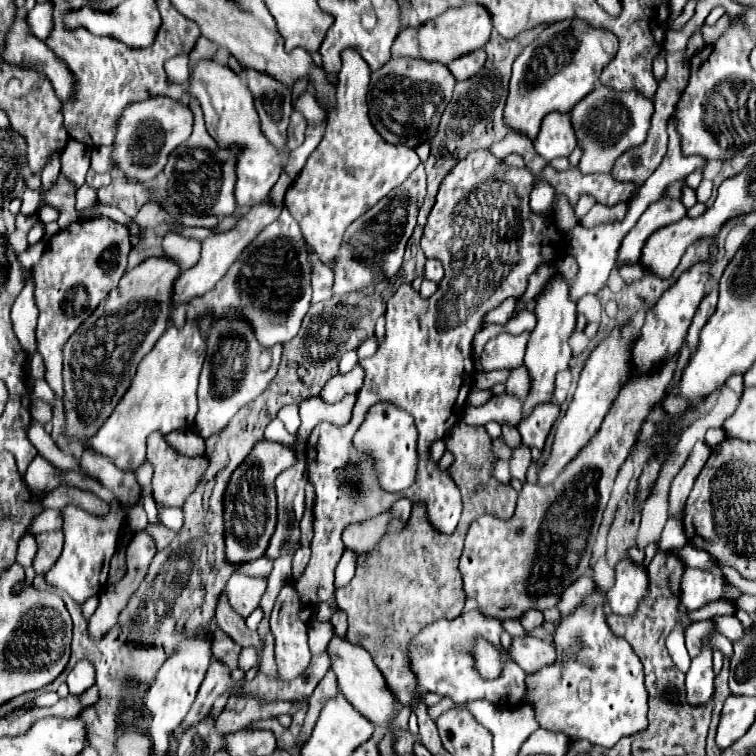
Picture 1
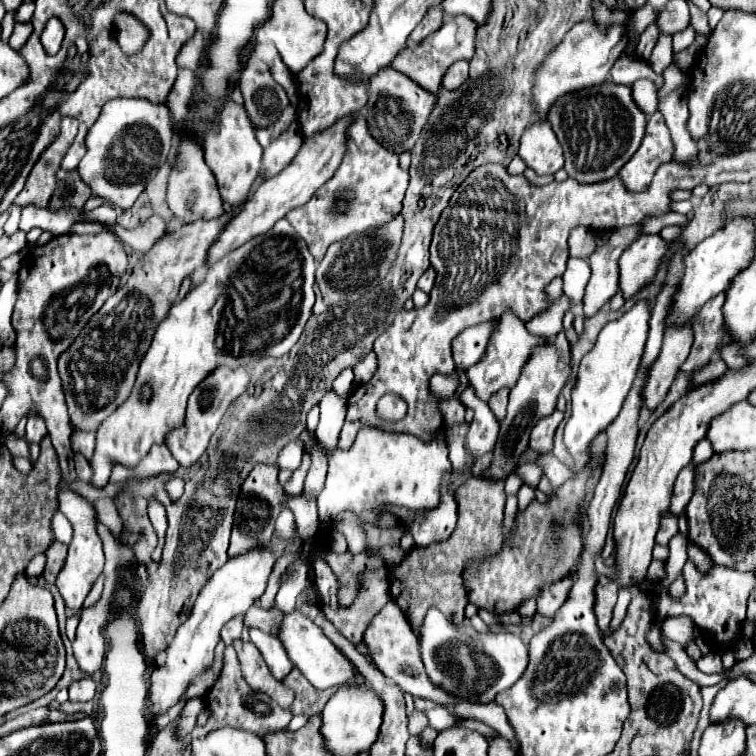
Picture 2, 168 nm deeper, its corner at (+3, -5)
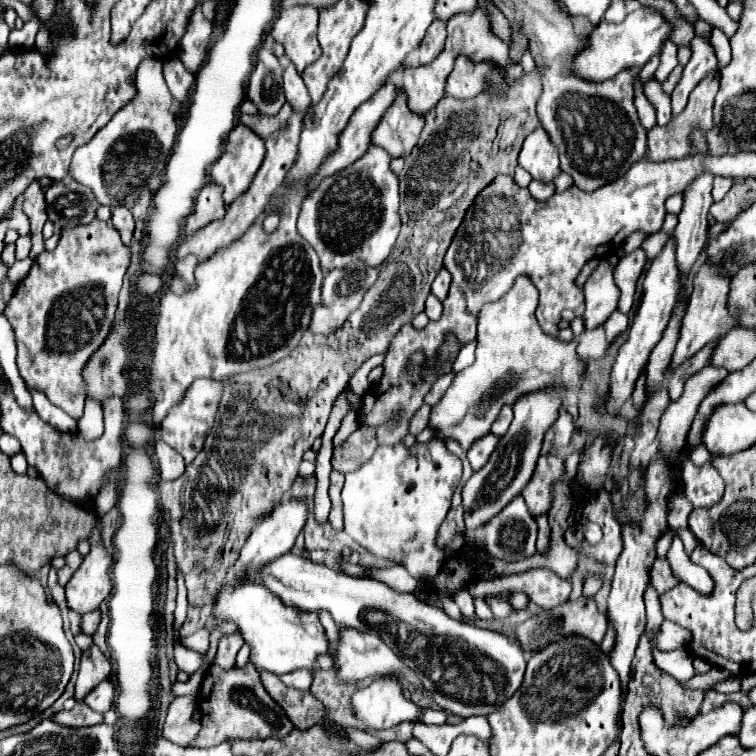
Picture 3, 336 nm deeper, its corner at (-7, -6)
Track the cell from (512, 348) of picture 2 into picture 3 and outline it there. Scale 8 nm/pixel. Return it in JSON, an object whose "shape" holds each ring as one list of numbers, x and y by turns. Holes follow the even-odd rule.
{"shape":[[518,278,514,282,512,290,508,294,504,294,504,298,500,298,498,302,492,302,480,310,478,338,476,338,478,340,476,362,470,368,456,374,452,386,448,388,448,392,444,394,440,404,436,404,432,408,432,414,430,414,430,424,440,430,442,438,454,438,460,442,460,446,464,450,468,450,468,446,476,438,490,432,490,426,498,418,498,412,504,404,514,404,522,394,552,388,552,386,554,388,580,386,582,374,584,374,584,362,580,362,576,356,576,340,562,342,554,336,544,334,534,316,536,304,538,304,538,290,528,282,528,278]]}

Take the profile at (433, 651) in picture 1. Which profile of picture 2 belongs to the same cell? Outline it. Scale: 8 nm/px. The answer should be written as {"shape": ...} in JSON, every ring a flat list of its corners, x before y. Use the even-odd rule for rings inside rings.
{"shape":[[388,601,388,605,382,607,382,611,378,615,374,615,374,619,370,621,370,625,366,629,366,635,364,635,362,643,366,645,368,657,376,665,376,669,386,679,392,679,404,693,410,693,412,697,430,699,430,701,434,701,438,705,454,705,454,703,458,703,456,697,452,697,444,689,432,685,432,681,426,677,422,659,420,659,420,653,418,653,416,635,408,627,408,621,406,621,404,613,398,609,398,605,394,601]]}

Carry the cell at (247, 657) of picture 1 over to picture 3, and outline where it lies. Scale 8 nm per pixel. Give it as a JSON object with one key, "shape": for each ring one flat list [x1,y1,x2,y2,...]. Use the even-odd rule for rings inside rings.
{"shape":[[248,662,244,668,234,666,232,670,222,670,210,666,202,690,198,694,198,706,202,710,202,730,190,746,216,746,224,740,252,740,252,738,284,738,294,724,288,720,284,710,270,698,260,682,260,674]]}

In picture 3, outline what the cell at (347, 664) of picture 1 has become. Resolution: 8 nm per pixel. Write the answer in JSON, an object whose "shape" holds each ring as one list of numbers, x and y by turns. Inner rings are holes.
{"shape":[[244,582,238,588,220,588,214,598,216,608,214,616,220,622,236,622,238,632,250,644,250,660,254,662,256,670,268,670,286,674,292,670,314,670,316,660,320,654,328,654,328,636,316,612,300,610,298,606,288,606,280,600,278,594,270,592,268,588,252,582]]}

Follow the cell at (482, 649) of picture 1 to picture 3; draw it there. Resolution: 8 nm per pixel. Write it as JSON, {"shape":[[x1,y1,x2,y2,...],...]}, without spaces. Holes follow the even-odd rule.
{"shape":[[284,554,262,570,262,584,268,586,272,592,280,594,280,598,284,598,284,602,292,606,300,606,302,610,312,610,312,612,326,610,342,626,380,634,380,638,384,638,384,642,388,642,388,646,392,646,392,650,396,650,396,654,400,654,408,662,408,666,424,684,424,688,432,692,434,702,442,710,448,710,452,714,488,716,496,712,520,688,524,680,524,672,526,672,524,650,510,636,452,620,444,610,424,604,414,594,396,592,388,584,374,580,370,576,354,578,344,570,332,570,326,564,314,564,302,556]]}

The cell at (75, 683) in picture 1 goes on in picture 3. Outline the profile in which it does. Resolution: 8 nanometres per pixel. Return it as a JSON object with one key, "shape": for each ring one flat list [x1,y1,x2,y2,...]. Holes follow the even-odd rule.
{"shape":[[110,680,100,682,92,692,86,694,86,698,82,702,86,706,90,706,94,712,104,714,106,710,110,710,114,706,114,684]]}

